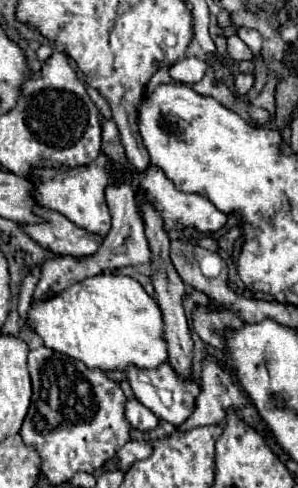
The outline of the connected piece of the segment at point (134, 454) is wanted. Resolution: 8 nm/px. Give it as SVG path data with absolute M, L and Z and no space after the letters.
M136 440L126 442L126 444L118 450L118 454L116 454L118 464L120 464L120 470L126 472L136 460L148 458L150 452L152 452L152 446L150 446L148 442L136 442Z

